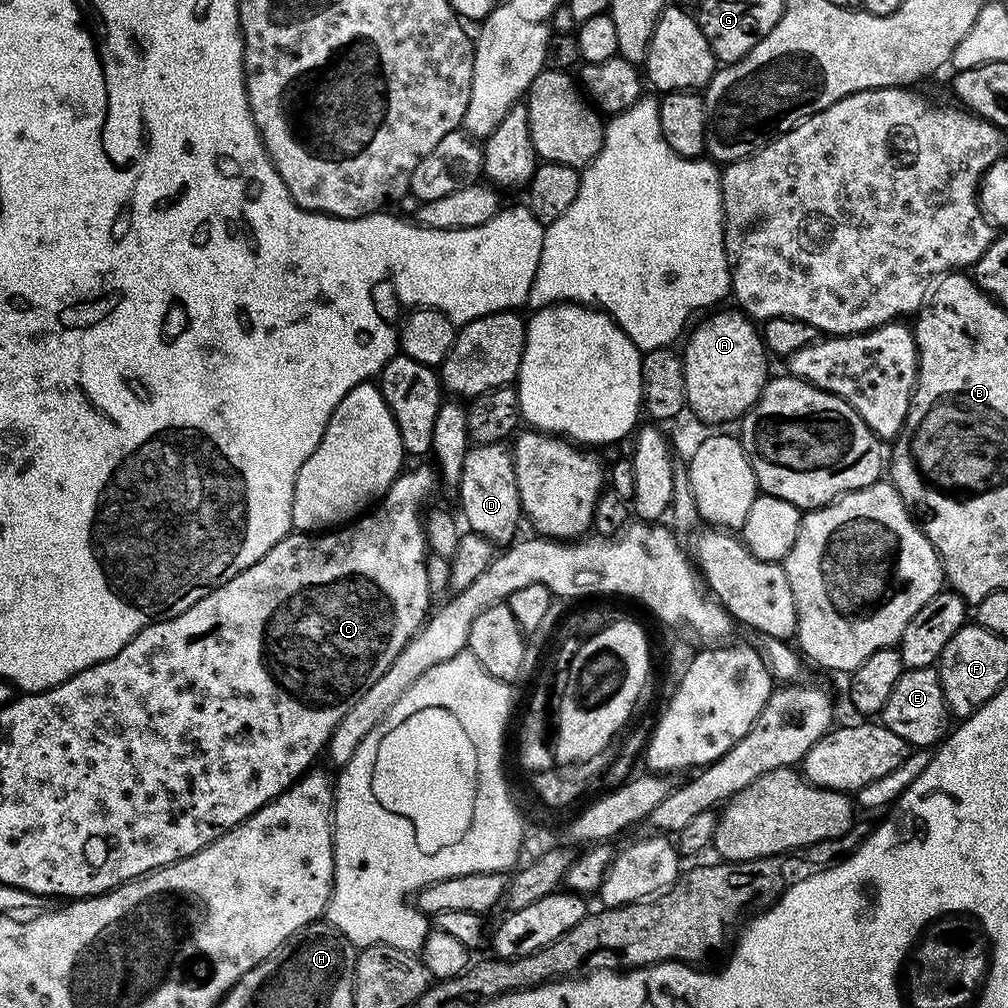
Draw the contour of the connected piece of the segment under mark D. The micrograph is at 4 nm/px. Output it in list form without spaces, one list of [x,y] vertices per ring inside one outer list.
[[[503,443],[478,444],[469,447],[466,462],[462,466],[460,512],[467,527],[484,536],[493,546],[507,546],[517,539],[516,531],[522,521],[522,509],[518,498],[518,482],[514,474],[511,451]]]

